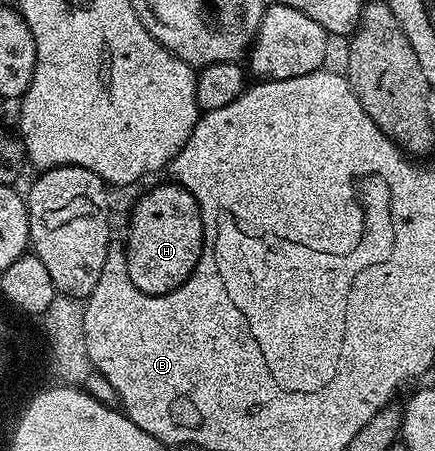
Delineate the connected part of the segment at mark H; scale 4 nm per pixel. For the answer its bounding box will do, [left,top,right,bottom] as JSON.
[124,180,202,294]

